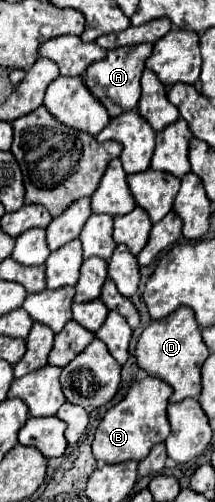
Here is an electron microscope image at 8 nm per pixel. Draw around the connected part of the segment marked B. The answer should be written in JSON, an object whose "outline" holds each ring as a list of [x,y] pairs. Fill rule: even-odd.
{"outline":[[[145,377],[143,381],[135,381],[125,399],[113,405],[105,417],[101,419],[95,439],[93,439],[93,457],[99,463],[123,463],[123,461],[141,461],[147,457],[155,443],[163,443],[169,435],[167,421],[167,405],[171,397],[171,385],[161,379]]]}

